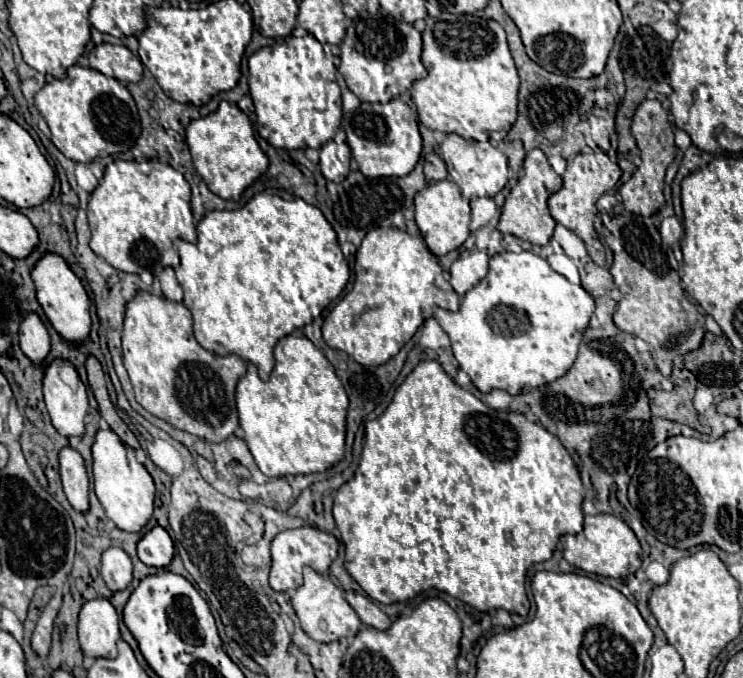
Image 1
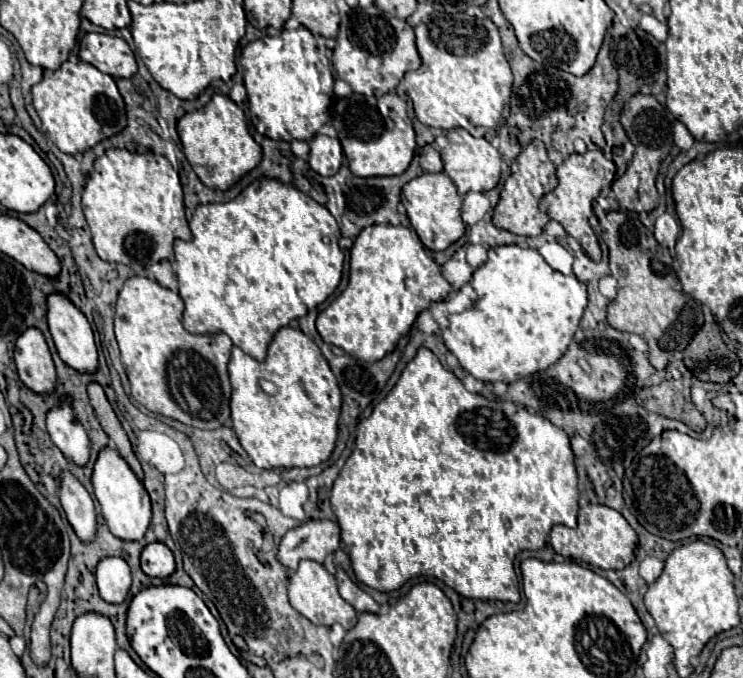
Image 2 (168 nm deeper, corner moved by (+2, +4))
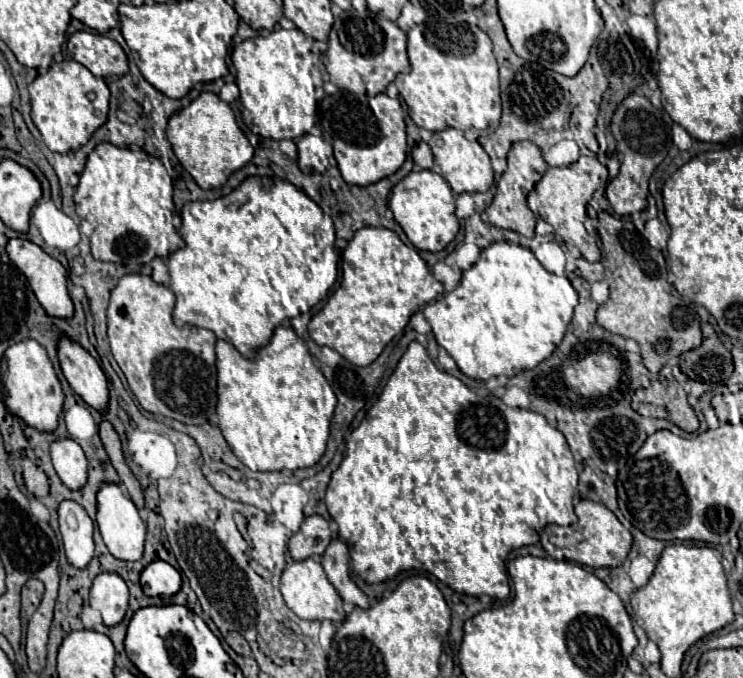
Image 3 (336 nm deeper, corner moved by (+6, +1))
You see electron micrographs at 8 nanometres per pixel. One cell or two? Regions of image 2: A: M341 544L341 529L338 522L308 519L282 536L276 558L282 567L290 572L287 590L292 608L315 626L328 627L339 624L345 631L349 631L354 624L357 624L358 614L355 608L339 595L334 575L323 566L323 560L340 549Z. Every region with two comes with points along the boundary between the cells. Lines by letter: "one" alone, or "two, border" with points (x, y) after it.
A: two, border (322, 564), (312, 559), (302, 559), (297, 564), (296, 569), (290, 572)

